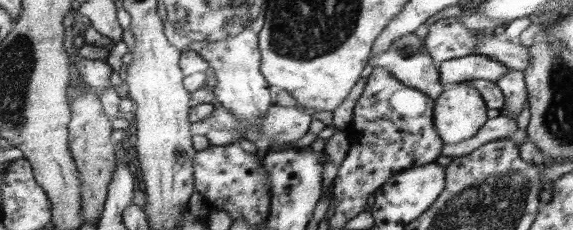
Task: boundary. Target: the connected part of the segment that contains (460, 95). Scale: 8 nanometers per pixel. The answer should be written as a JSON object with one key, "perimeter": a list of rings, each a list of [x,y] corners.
{"perimeter":[[[468,83],[447,87],[435,99],[434,127],[446,145],[474,137],[487,119],[486,102]]]}

